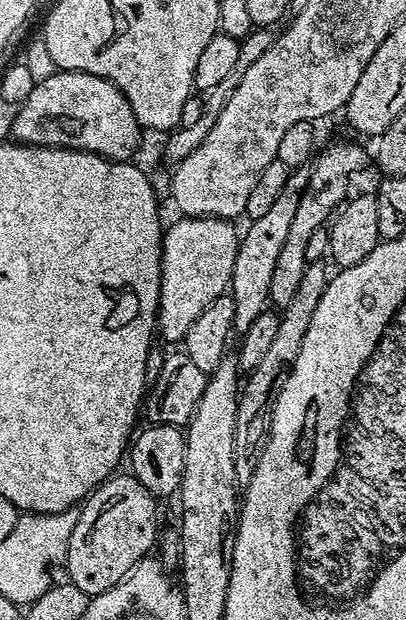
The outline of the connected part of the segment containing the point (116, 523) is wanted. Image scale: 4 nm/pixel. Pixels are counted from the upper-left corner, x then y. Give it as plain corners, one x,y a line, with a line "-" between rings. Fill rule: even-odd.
112,474
91,489
78,509
72,534
67,539
66,575
88,597
112,588
138,560
150,553
147,551
150,548
152,550
157,540
156,497
145,486
141,486
136,476
119,475

